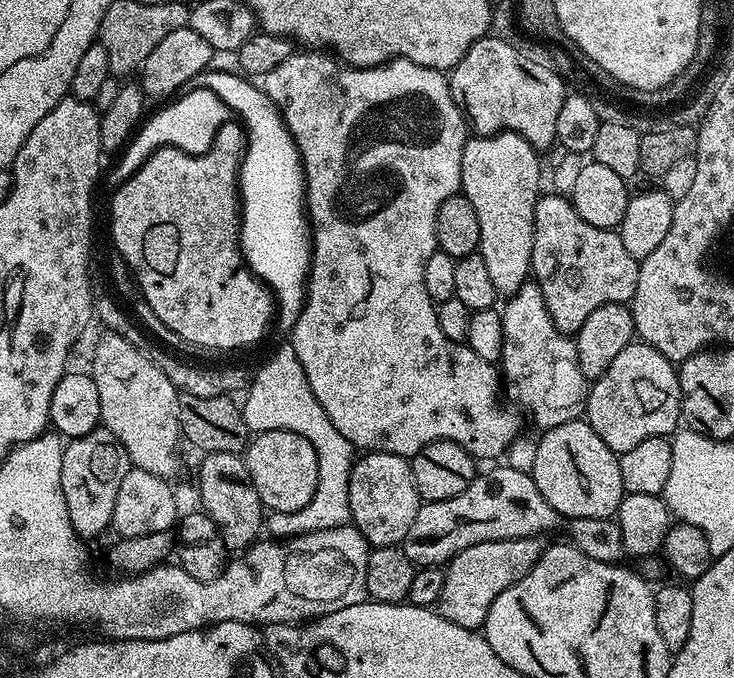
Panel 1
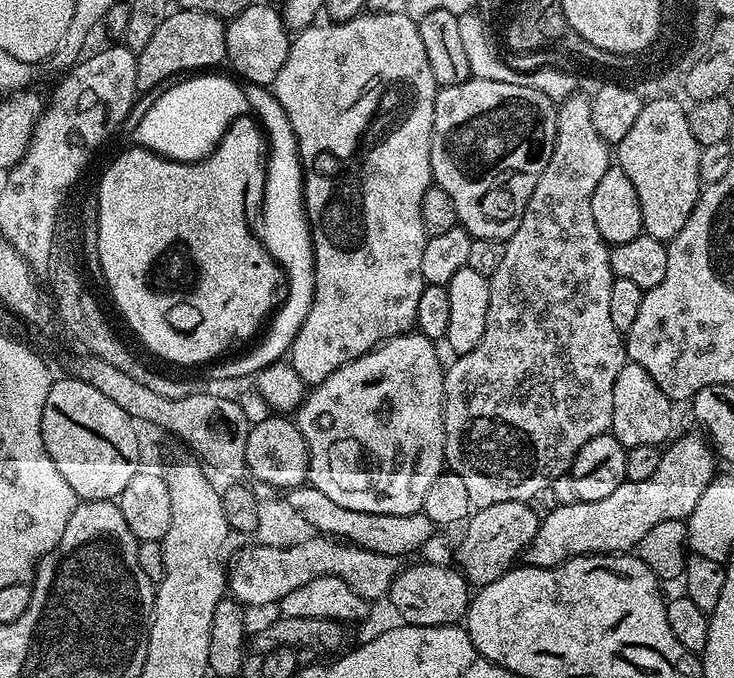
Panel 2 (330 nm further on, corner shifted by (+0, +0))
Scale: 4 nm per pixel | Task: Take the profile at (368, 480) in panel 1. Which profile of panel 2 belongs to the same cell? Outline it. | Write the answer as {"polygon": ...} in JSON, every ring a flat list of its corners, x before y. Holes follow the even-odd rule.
{"polygon":[[413,330,404,332,401,336,395,336,385,340,376,348,371,348,366,354,346,362,330,378,315,385,305,395,299,408,294,413,294,419,302,438,308,447,308,478,307,483,311,487,322,490,330,502,338,506,346,506,346,510,358,510,366,514,414,514,420,511,422,498,426,498,426,489,438,478,440,472,445,471,446,461,444,459,444,373,445,365,440,365,440,356,436,353,437,345,419,332]]}

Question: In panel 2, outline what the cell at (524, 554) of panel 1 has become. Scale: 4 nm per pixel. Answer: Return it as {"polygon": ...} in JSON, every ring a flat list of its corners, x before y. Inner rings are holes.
{"polygon":[[677,435,661,451,658,467,646,482,625,480,614,494,606,494,606,498,598,498,598,502,576,500,572,504,560,504,548,513,545,511,538,534,534,534,526,549,527,563,534,568,553,568,576,556,628,554,658,522,687,521,694,506,698,506,698,498,702,498,702,490,706,490,718,472,717,457,707,439,695,435]]}

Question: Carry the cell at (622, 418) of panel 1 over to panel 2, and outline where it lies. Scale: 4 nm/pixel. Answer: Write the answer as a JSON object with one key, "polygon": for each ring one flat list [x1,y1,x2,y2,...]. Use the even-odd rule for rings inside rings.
{"polygon":[[626,362,622,370,618,370,618,378,614,378,614,414,610,435,618,438,618,442,627,449,663,445,673,435,672,408,673,401,662,394,662,390,658,390,658,382,654,382,654,378,650,378,642,366]]}

